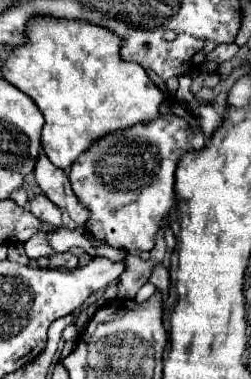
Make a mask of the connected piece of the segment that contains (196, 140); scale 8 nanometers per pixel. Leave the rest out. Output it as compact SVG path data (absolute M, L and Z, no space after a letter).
M175 99L165 101L161 105L161 115L155 121L135 125L121 133L111 133L97 141L89 151L85 151L75 163L69 173L73 193L81 205L89 209L89 221L85 223L87 231L97 239L107 243L109 247L123 249L131 255L141 255L143 251L151 251L155 247L155 235L159 227L169 223L169 217L177 205L175 195L175 169L179 159L189 153L205 147L205 137L199 129L197 117L181 107Z

